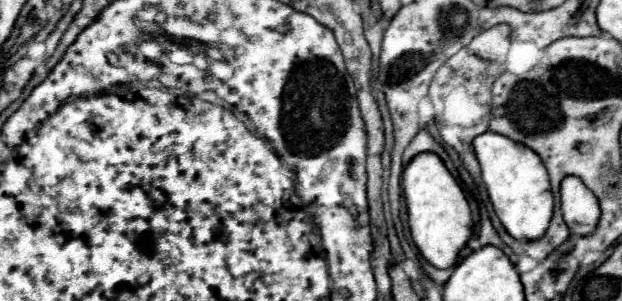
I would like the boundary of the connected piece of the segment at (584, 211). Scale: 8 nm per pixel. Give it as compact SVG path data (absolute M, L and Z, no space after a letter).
M564 178L562 188L562 214L572 234L590 236L600 220L598 198L582 184L580 178Z

